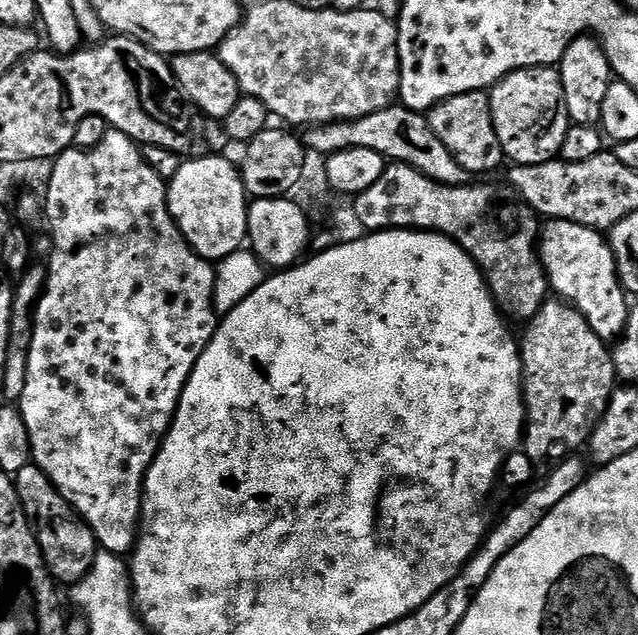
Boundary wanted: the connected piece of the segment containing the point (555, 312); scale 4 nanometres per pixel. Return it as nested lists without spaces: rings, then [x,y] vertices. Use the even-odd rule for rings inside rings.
[[[546,301],[536,316],[527,320],[524,339],[519,340],[520,364],[524,370],[524,438],[522,449],[530,457],[533,468],[551,468],[563,459],[575,456],[592,436],[592,428],[606,413],[608,402],[618,386],[616,366],[609,344],[590,329],[586,317],[577,307],[563,301]]]

